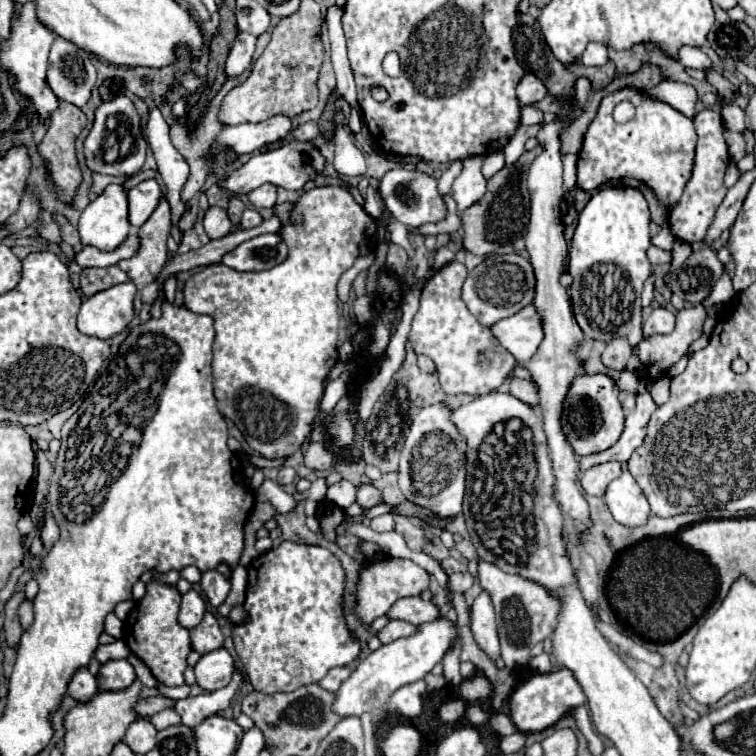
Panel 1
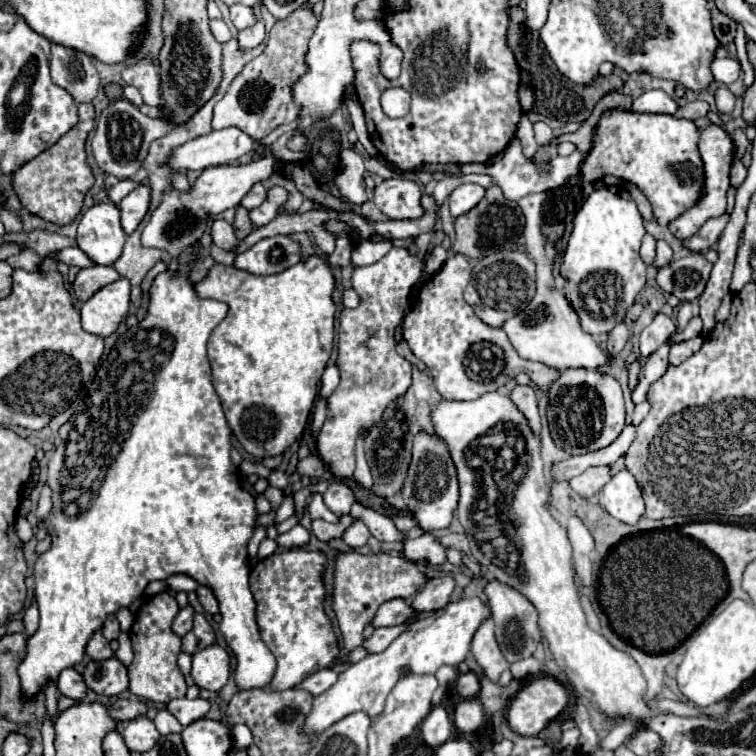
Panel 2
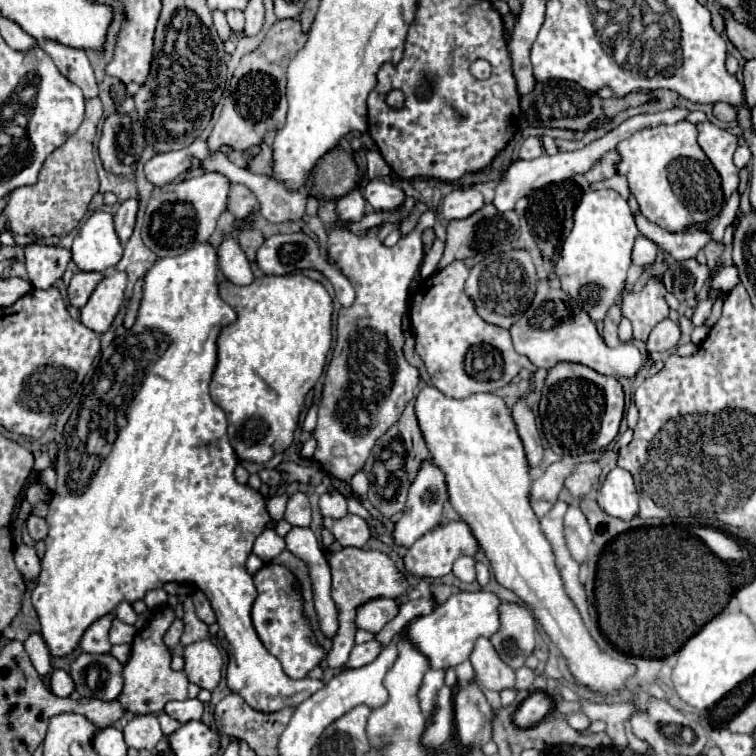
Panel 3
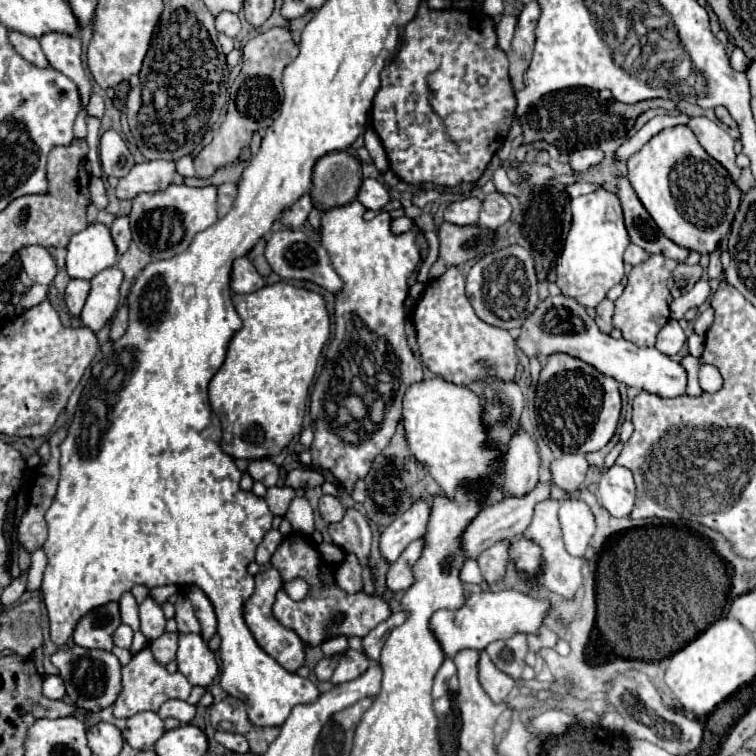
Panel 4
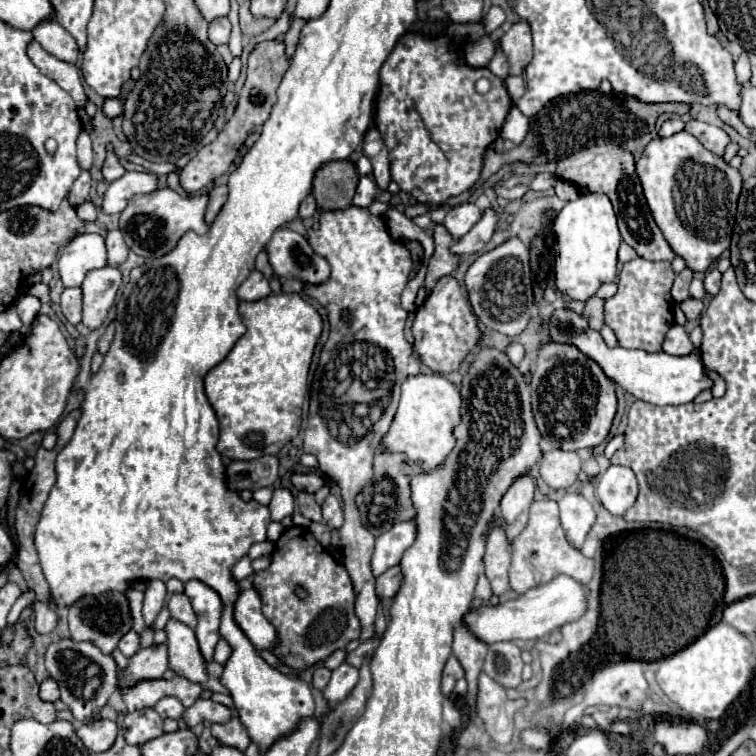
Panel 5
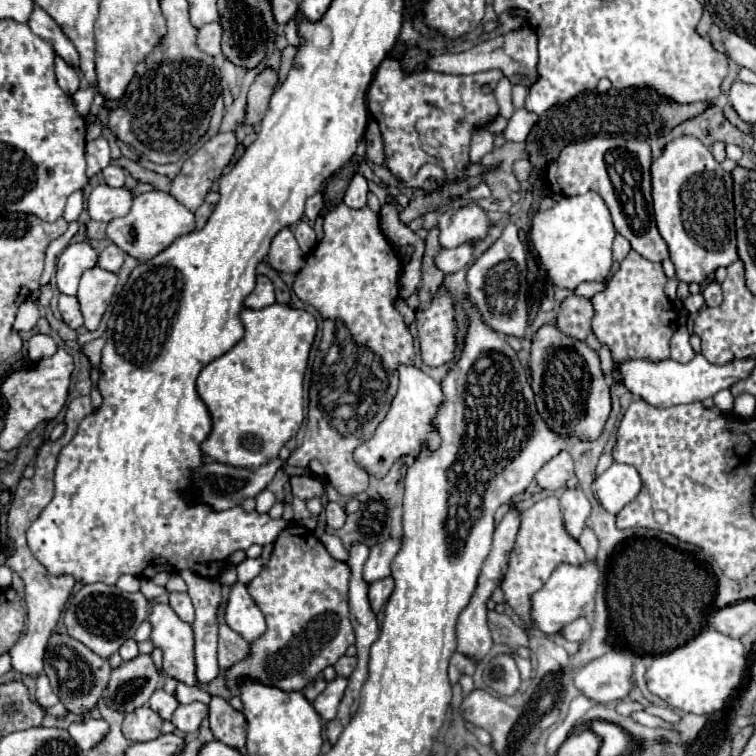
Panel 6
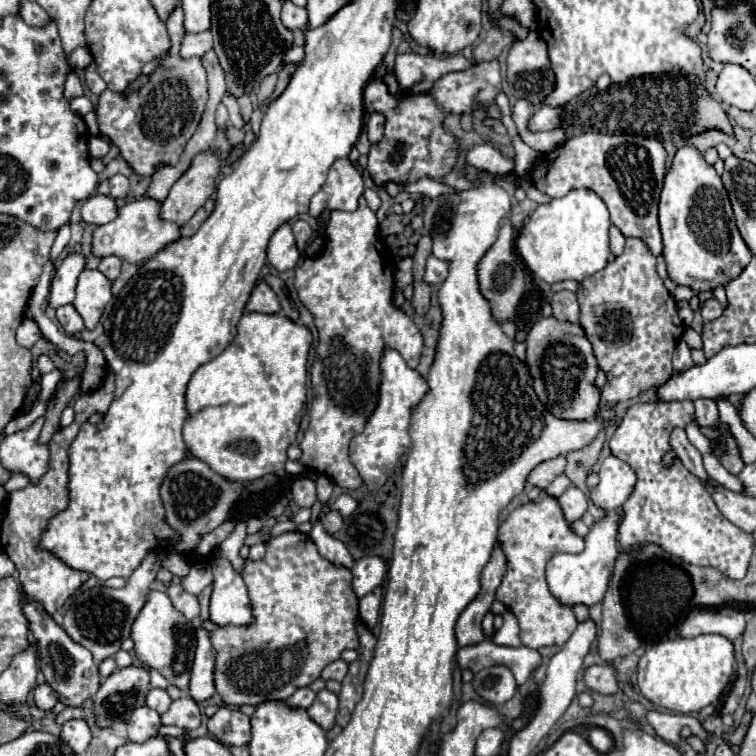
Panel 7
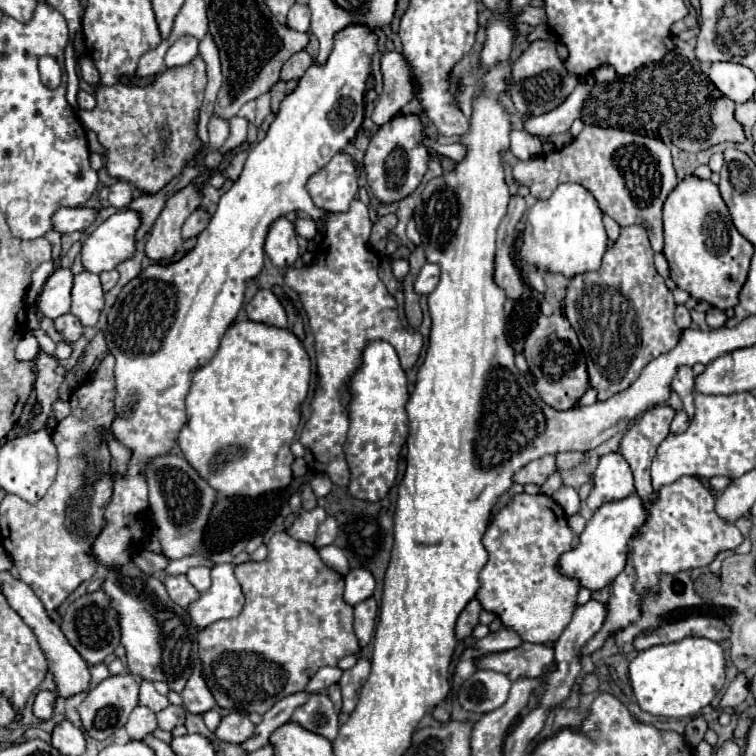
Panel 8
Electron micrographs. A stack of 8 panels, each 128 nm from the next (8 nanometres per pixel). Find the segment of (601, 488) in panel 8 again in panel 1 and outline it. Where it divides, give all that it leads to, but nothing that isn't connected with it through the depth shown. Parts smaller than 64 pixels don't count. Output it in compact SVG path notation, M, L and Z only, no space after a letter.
M624 470L616 480L612 480L606 488L604 500L616 522L624 526L642 526L648 520L650 506L644 498L644 492L632 478L628 470Z

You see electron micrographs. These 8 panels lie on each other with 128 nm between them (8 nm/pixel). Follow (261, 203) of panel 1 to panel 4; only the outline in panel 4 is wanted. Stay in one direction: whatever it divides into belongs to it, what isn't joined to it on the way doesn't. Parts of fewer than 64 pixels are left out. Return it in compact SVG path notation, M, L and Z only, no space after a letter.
M220 184L216 192L218 192L218 218L224 218L236 198L236 184Z

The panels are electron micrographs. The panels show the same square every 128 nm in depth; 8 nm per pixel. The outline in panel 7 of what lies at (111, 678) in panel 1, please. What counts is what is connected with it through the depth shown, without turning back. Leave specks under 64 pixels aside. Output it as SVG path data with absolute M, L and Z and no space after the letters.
M24 598L22 600L22 612L30 624L30 632L36 640L36 650L38 656L42 656L40 668L46 676L46 682L54 688L60 702L66 706L82 706L86 698L92 698L100 686L100 676L98 676L98 666L92 660L92 654L84 650L84 646L76 644L68 634L52 620L50 614L46 614L44 608L40 608L40 602Z

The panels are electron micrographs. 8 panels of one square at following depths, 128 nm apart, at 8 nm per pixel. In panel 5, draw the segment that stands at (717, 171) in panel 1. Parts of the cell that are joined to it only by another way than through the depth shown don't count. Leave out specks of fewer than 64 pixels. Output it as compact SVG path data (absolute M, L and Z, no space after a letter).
M698 120L686 122L686 132L690 132L694 138L698 138L700 144L706 146L716 156L722 156L724 148L730 142L730 138L728 138L728 134L724 130L720 130L716 126L710 126L706 122L698 122Z

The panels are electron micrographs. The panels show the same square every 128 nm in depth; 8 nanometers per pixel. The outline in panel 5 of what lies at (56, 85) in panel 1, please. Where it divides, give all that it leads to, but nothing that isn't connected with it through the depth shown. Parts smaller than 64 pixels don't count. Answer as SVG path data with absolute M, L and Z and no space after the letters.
M46 18L46 20L36 24L32 34L34 34L34 40L44 50L48 50L52 56L56 56L60 60L66 60L66 62L72 62L72 64L76 62L76 58L78 58L76 40L58 22Z

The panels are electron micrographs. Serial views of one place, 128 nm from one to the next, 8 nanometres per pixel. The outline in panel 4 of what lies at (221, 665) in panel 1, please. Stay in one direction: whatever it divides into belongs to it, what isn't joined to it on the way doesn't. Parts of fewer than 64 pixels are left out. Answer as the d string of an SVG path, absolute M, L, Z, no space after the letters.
M180 634L176 652L178 672L182 672L192 686L210 686L218 674L218 664L200 634Z

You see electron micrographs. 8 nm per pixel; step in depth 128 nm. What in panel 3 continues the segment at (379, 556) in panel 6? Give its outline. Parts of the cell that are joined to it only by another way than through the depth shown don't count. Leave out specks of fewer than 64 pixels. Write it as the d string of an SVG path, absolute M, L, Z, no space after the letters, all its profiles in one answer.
M424 462L424 466L420 468L416 482L410 486L408 492L408 500L406 500L406 508L402 518L394 524L394 546L412 546L420 536L424 536L428 530L432 530L432 526L440 524L442 518L442 504L448 498L446 492L446 482L444 482L444 474L440 474L440 470L436 470L436 466L432 466L432 462Z

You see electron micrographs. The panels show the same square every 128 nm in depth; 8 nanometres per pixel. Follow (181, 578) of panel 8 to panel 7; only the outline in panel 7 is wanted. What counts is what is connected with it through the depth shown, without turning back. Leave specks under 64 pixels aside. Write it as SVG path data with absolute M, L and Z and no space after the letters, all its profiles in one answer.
M170 584L168 586L168 596L176 610L180 610L188 620L194 620L200 614L200 604L194 594L188 594L180 584Z

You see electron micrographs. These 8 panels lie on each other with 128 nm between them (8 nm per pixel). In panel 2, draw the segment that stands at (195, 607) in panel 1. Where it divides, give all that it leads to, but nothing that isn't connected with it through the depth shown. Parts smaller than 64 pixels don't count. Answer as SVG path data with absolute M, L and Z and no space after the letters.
M186 606L184 610L180 610L174 618L174 624L172 624L172 632L178 634L178 636L184 636L188 630L192 630L192 616L194 616L194 610L190 606Z

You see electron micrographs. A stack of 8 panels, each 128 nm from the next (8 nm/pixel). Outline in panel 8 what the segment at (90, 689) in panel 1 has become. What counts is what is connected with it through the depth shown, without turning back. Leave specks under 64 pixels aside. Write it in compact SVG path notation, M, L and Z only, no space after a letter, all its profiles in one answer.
M38 692L36 698L34 698L34 716L40 718L40 720L50 720L52 714L54 714L54 700L56 700L56 694L54 692Z

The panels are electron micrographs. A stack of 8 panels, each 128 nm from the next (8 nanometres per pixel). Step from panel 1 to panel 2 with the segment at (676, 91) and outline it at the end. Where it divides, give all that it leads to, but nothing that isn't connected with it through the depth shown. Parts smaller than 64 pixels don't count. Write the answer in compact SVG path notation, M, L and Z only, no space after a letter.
M650 90L634 100L632 110L640 114L674 114L678 104L662 90Z

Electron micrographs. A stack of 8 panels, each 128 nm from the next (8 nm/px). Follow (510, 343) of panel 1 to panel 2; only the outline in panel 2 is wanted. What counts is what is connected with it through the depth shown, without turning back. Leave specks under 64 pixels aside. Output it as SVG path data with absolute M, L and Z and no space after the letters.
M540 192L540 194L528 194L528 196L518 200L518 206L522 208L524 218L526 218L526 228L524 228L526 250L536 262L536 288L538 290L536 290L536 296L532 298L532 302L526 306L526 310L516 314L516 318L510 318L502 326L502 330L508 334L512 346L516 348L516 352L522 358L542 362L554 370L566 370L566 368L596 370L608 362L608 356L602 352L598 342L588 332L582 330L576 310L566 300L566 296L560 290L556 290L552 284L554 282L552 260L546 256L546 250L544 250L546 240L540 232L540 224L542 224L540 208L542 208L544 198L546 198L546 194Z

